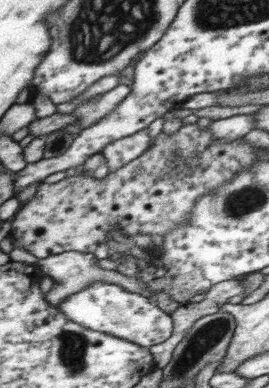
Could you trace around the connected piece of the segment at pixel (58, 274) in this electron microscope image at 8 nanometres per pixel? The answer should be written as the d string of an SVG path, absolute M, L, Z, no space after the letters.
M66 251L59 255L50 255L45 259L35 261L39 266L40 270L50 276L56 286L48 291L45 299L51 305L51 307L58 307L59 303L64 299L83 291L91 283L96 281L104 281L104 283L116 283L119 287L122 287L125 291L138 293L139 295L148 297L151 302L155 302L154 295L146 288L146 285L142 281L138 281L135 277L128 277L122 275L116 271L110 271L110 269L102 269L98 267L99 260L93 255L93 253L81 253L78 251Z

